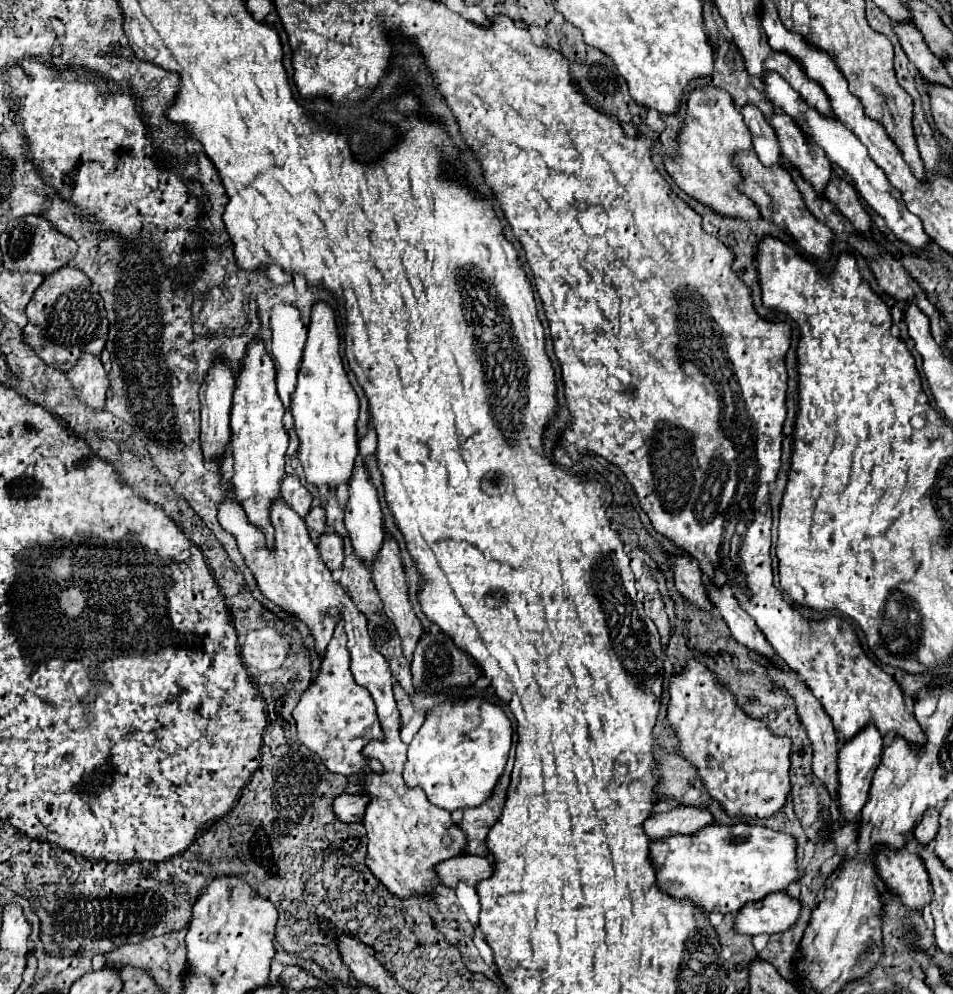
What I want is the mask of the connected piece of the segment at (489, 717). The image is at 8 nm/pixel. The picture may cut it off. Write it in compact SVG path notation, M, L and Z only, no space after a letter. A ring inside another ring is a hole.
M480 696L438 704L426 714L422 728L408 746L408 760L402 772L404 782L408 786L420 786L432 804L448 812L458 808L464 810L464 808L480 806L484 800L490 798L492 788L496 786L506 766L510 744L512 744L512 722L498 704L492 704Z

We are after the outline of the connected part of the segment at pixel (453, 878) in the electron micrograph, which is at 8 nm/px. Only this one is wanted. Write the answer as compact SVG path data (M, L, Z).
M458 856L454 860L444 860L438 864L438 876L442 876L442 884L448 888L456 888L460 882L476 886L478 882L490 878L494 872L494 864L484 856Z

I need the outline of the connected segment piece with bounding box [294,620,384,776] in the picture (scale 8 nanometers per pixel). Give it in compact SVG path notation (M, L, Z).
M342 620L334 628L334 636L322 656L318 676L310 682L310 686L300 696L298 706L294 708L294 720L298 722L298 738L302 740L302 744L306 744L312 752L316 752L322 764L330 772L342 776L384 772L378 760L362 756L362 748L370 740L382 740L384 734L370 692L364 686L358 686L350 672L350 652L346 648L346 634Z

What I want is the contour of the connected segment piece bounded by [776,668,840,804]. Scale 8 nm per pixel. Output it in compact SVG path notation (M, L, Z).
M776 668L778 672L778 680L776 684L780 688L786 688L786 692L790 692L794 698L796 698L796 706L798 706L798 716L808 732L808 738L812 740L812 746L814 746L814 760L812 760L812 768L814 768L814 774L826 784L832 800L838 804L838 738L836 738L836 732L834 732L834 726L830 724L830 716L826 716L826 710L822 708L822 704L818 704L816 696L806 688L806 684L802 684L802 680L790 672L790 670L780 670Z

